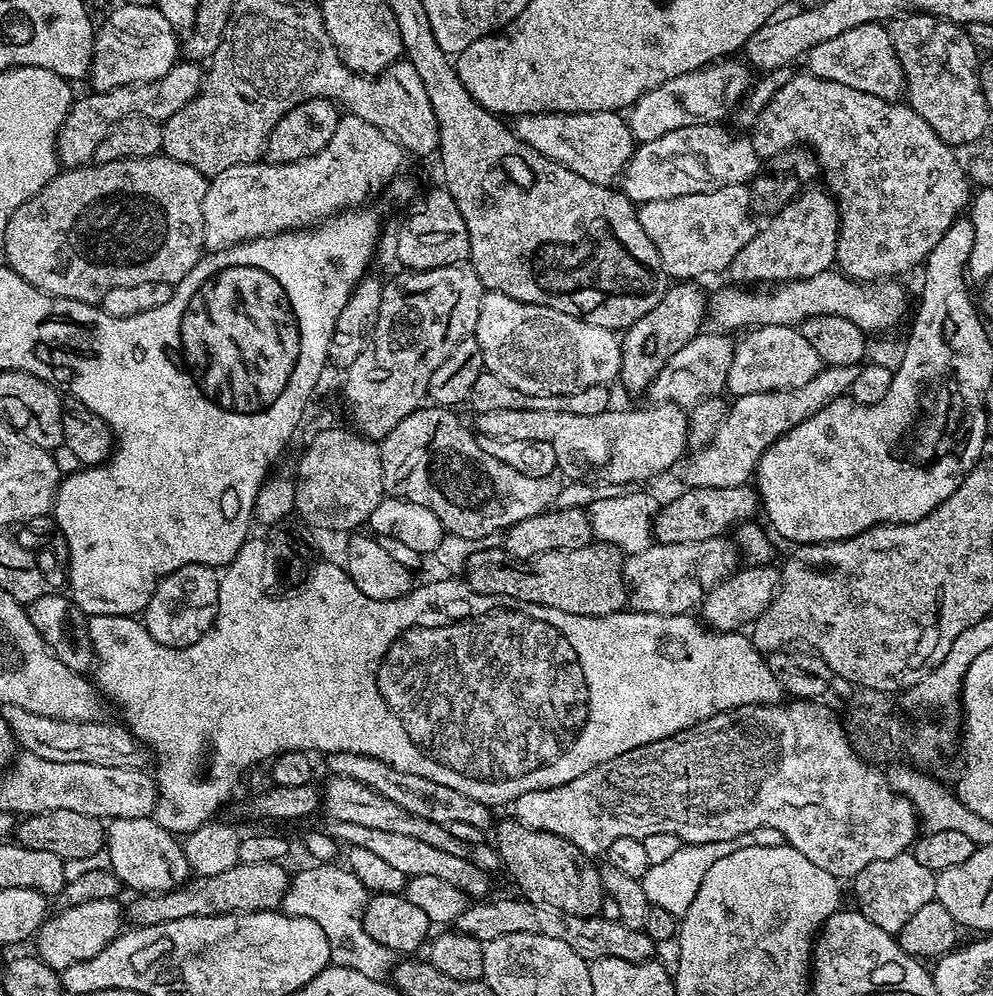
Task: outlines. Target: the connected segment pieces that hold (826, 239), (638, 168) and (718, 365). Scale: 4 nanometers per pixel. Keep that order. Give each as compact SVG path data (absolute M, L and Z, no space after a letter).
M808 186L797 193L779 213L767 221L765 228L761 227L755 236L734 254L728 264L726 276L736 286L752 286L755 280L761 280L761 285L775 286L789 280L805 280L814 274L829 271L837 263L836 243L840 233L840 211L836 209L836 201L827 187Z
M723 123L687 126L685 129L673 130L654 141L641 143L633 151L622 173L624 195L629 196L632 203L639 206L646 202L678 198L695 192L709 192L711 188L721 188L727 184L748 184L755 180L762 168L762 157L758 155L747 135L731 136L724 127Z
M711 330L697 333L686 346L671 356L666 366L652 380L648 395L653 403L676 404L685 410L692 409L708 397L721 395L728 383L730 364L733 362L735 339L724 332Z

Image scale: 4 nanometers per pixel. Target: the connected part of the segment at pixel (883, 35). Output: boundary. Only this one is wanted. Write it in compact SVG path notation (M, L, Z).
M877 22L874 24L854 26L854 30L846 30L842 34L838 34L838 38L830 38L826 42L822 42L818 46L811 48L806 54L807 60L807 71L811 75L822 78L823 80L838 82L844 86L850 86L854 90L862 90L868 94L874 94L883 100L893 102L899 101L905 95L904 71L898 62L896 51L892 45L892 33L883 23Z

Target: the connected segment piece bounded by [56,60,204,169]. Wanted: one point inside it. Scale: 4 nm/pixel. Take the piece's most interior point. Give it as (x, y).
(89, 120)

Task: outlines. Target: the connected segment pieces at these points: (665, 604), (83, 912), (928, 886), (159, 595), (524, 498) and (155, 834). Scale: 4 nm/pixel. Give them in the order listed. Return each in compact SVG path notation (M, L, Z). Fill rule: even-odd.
M715 536L709 540L703 540L697 544L657 544L653 543L651 547L642 550L636 555L629 555L624 562L624 579L630 589L630 600L633 605L639 611L642 612L653 612L659 616L683 616L691 613L697 606L700 606L704 601L704 596L707 594L712 587L718 583L722 583L723 580L727 579L732 573L736 572L738 568L738 549L731 539L725 538L724 536Z
M115 899L83 902L49 915L34 937L35 955L39 956L42 962L46 962L46 966L61 974L78 962L94 958L94 954L106 950L108 944L116 943L121 935L118 904Z
M907 851L894 858L882 858L882 862L870 862L870 866L851 881L850 887L856 891L855 907L867 920L882 930L898 934L920 907L935 900L936 878L937 873L926 870L926 866L920 865L918 858Z
M191 564L162 577L148 607L142 613L142 627L147 635L171 648L185 648L198 642L216 620L216 607L222 591L217 569L206 564Z
M448 406L415 408L390 434L379 441L384 491L398 500L418 502L438 518L445 533L461 536L464 540L480 540L491 532L507 530L511 524L529 520L540 512L547 512L557 503L551 483L541 482L520 474L498 458L491 457L479 446L477 433L469 429Z
M118 818L106 824L106 849L110 856L110 871L125 889L159 894L179 888L189 879L190 869L181 841L167 832L154 818Z

